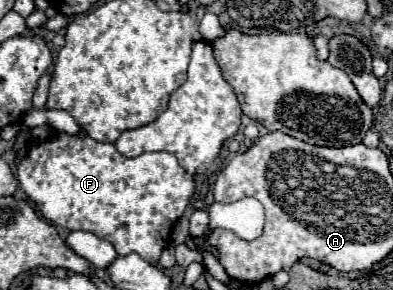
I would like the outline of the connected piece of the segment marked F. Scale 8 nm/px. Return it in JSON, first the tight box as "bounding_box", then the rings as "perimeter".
{"bounding_box":[18,132,194,264],"perimeter":[[[56,132],[52,138],[48,138],[46,142],[40,142],[40,144],[34,144],[28,152],[28,156],[20,162],[18,166],[18,180],[20,180],[20,188],[26,192],[26,196],[34,202],[36,210],[52,224],[58,224],[62,228],[68,228],[68,230],[86,230],[86,232],[92,232],[96,234],[98,238],[104,238],[108,240],[110,244],[114,244],[116,252],[120,256],[126,256],[130,252],[136,252],[140,254],[146,262],[150,264],[158,264],[160,260],[160,254],[162,250],[168,246],[168,240],[170,240],[170,232],[172,232],[172,226],[176,224],[176,220],[184,214],[192,194],[194,194],[194,178],[178,164],[176,156],[170,154],[170,152],[146,152],[146,154],[140,154],[136,158],[126,158],[122,154],[118,154],[118,150],[114,148],[114,144],[102,144],[102,142],[96,142],[88,136],[70,136],[66,132]]]}

